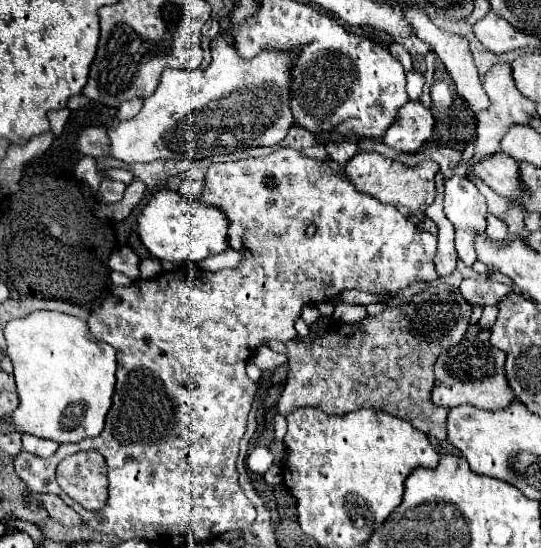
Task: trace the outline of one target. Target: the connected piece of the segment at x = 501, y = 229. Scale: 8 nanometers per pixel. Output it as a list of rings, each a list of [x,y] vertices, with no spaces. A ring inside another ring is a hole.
[[[486,214],[486,222],[488,222],[488,226],[486,226],[488,236],[506,236],[508,234],[508,224],[502,218],[498,218],[494,214]]]

